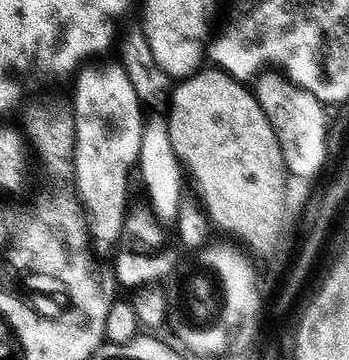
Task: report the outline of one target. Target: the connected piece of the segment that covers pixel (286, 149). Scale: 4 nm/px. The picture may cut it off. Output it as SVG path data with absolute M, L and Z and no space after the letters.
M265 72L256 79L253 86L253 93L261 104L263 116L270 122L278 143L281 144L282 158L285 160L288 173L295 179L309 180L315 177L328 163L327 134L329 127L329 116L326 116L324 103L317 100L307 89L301 89L277 72Z

